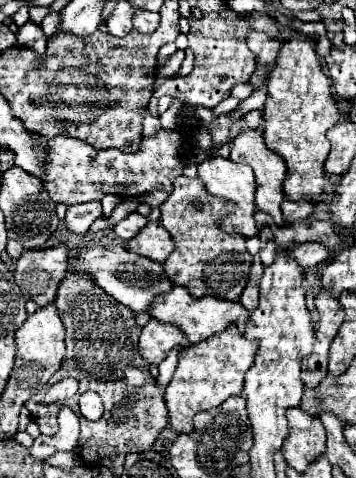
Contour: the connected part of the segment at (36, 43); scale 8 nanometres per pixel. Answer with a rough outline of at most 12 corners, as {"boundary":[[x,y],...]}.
{"boundary":[[28,21],[16,37],[40,57],[46,53],[46,35],[40,25]]}

